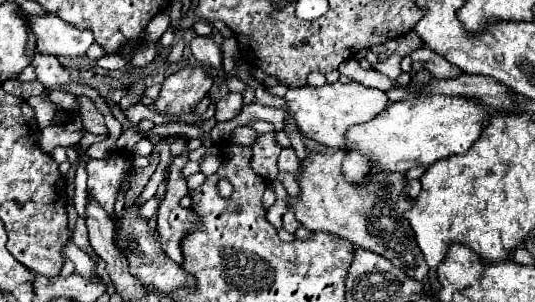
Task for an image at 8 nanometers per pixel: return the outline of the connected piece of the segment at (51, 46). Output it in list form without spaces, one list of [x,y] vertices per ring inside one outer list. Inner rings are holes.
[[[27,16],[29,28],[37,36],[37,50],[51,56],[83,56],[95,42],[91,32],[75,28],[57,16]]]

